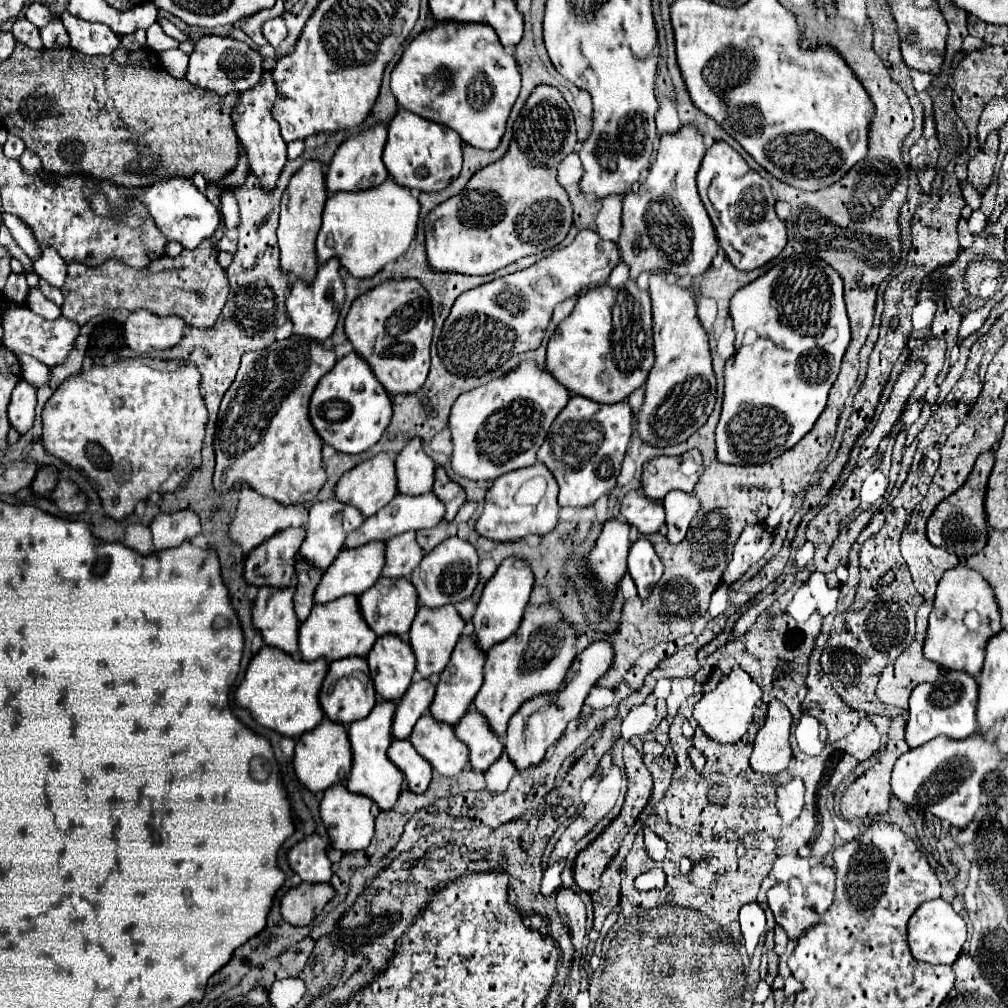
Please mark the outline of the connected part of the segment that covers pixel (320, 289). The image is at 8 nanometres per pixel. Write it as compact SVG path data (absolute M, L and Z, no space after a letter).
M329 260L327 264L323 264L317 270L317 276L311 286L297 280L291 286L291 296L287 298L287 312L293 322L293 334L307 336L307 338L323 344L335 330L339 310L343 306L343 298L345 298L345 288L343 288L343 280L339 276L339 264L335 264L335 260Z

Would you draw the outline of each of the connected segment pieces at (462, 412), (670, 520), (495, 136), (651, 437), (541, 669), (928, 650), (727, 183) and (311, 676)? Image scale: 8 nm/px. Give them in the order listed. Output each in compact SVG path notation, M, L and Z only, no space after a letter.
M531 360L521 362L501 378L461 394L449 414L453 472L475 482L491 482L501 474L535 464L535 454L567 400L567 388L557 384L557 380L551 380L551 376L547 376L545 370L539 370Z
M669 492L667 500L663 500L663 508L667 514L667 540L671 544L679 544L687 534L691 518L699 510L699 500L695 500L693 494Z
M435 24L405 48L399 64L391 72L391 92L401 108L453 128L465 144L479 150L495 150L499 146L519 90L521 76L515 58L505 52L495 36L495 30L485 24L467 24L467 28L455 28L455 24Z
M651 274L649 296L653 304L655 364L645 384L645 404L637 414L637 432L645 444L665 448L685 442L707 422L715 406L717 384L711 368L707 332L697 320L693 294L677 284L667 284L665 274Z
M533 608L525 610L521 626L515 632L515 638L507 638L503 644L495 644L487 652L483 668L483 686L475 696L477 712L487 720L489 728L503 738L509 718L533 696L541 692L555 692L563 682L567 668L575 658L575 630L563 622L561 614L555 608Z
M957 566L947 570L937 586L923 654L927 660L937 662L947 670L965 670L971 676L979 676L985 658L985 644L991 636L999 634L999 630L999 606L993 588L977 570Z
M715 142L707 150L697 172L697 186L713 222L717 242L735 268L749 272L781 254L787 244L787 230L785 222L781 222L775 214L771 186L765 178L753 172L729 144Z
M263 646L259 654L253 656L245 680L235 690L235 704L247 708L257 724L297 740L303 732L309 732L323 720L323 710L319 708L319 688L327 668L329 662L323 658L303 662L279 652L279 648Z

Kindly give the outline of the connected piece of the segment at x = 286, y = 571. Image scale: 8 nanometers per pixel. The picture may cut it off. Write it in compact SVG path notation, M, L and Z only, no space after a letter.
M287 528L287 532L273 536L271 540L267 540L267 544L261 544L259 548L255 548L255 552L249 552L243 568L245 582L257 588L293 586L295 580L293 566L297 560L295 556L299 552L303 538L305 538L303 528Z

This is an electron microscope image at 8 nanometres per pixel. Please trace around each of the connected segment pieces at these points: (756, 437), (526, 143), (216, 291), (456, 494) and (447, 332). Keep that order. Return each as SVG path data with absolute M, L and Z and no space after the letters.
M799 254L773 266L767 274L731 298L729 316L735 328L735 354L725 364L723 410L715 428L717 460L723 464L765 464L791 450L815 424L837 380L843 352L851 340L841 276L819 258Z
M537 86L529 100L525 102L519 118L513 126L513 142L507 156L479 170L467 188L453 196L451 200L439 204L425 218L425 238L427 238L427 260L435 272L457 272L469 276L493 274L507 264L517 262L523 256L553 250L571 228L571 202L567 192L557 182L557 166L561 160L573 152L577 144L573 114L557 88Z
M223 222L215 234L203 240L195 250L183 250L175 258L159 258L151 266L133 270L119 260L107 260L99 268L87 268L85 264L69 264L67 278L61 286L65 302L61 312L65 318L87 324L91 318L99 316L103 310L147 310L155 316L179 316L187 326L195 328L213 328L219 318L225 300L229 296L227 272L219 266L217 242L223 238Z
M443 468L435 470L435 484L433 484L433 494L445 504L445 516L443 520L453 520L461 504L465 502L465 490L447 478Z
M583 230L569 246L551 252L531 268L461 294L445 320L437 342L443 366L455 376L483 376L497 370L511 356L539 348L553 308L579 294L585 284L589 288L607 284L611 270L619 262L621 256L613 242L601 240L593 230Z

